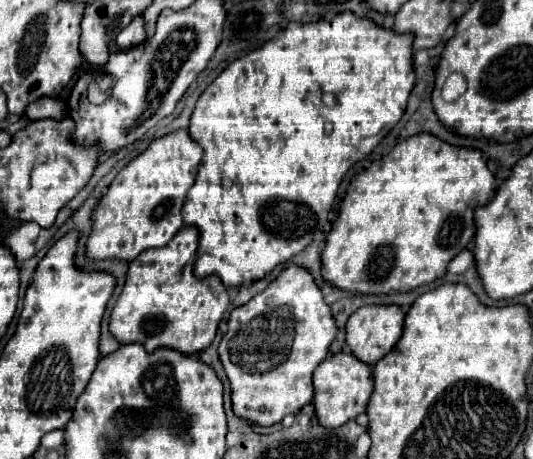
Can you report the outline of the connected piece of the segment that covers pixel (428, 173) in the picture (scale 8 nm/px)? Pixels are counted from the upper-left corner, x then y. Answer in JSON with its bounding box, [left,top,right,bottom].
[323,132,497,294]

